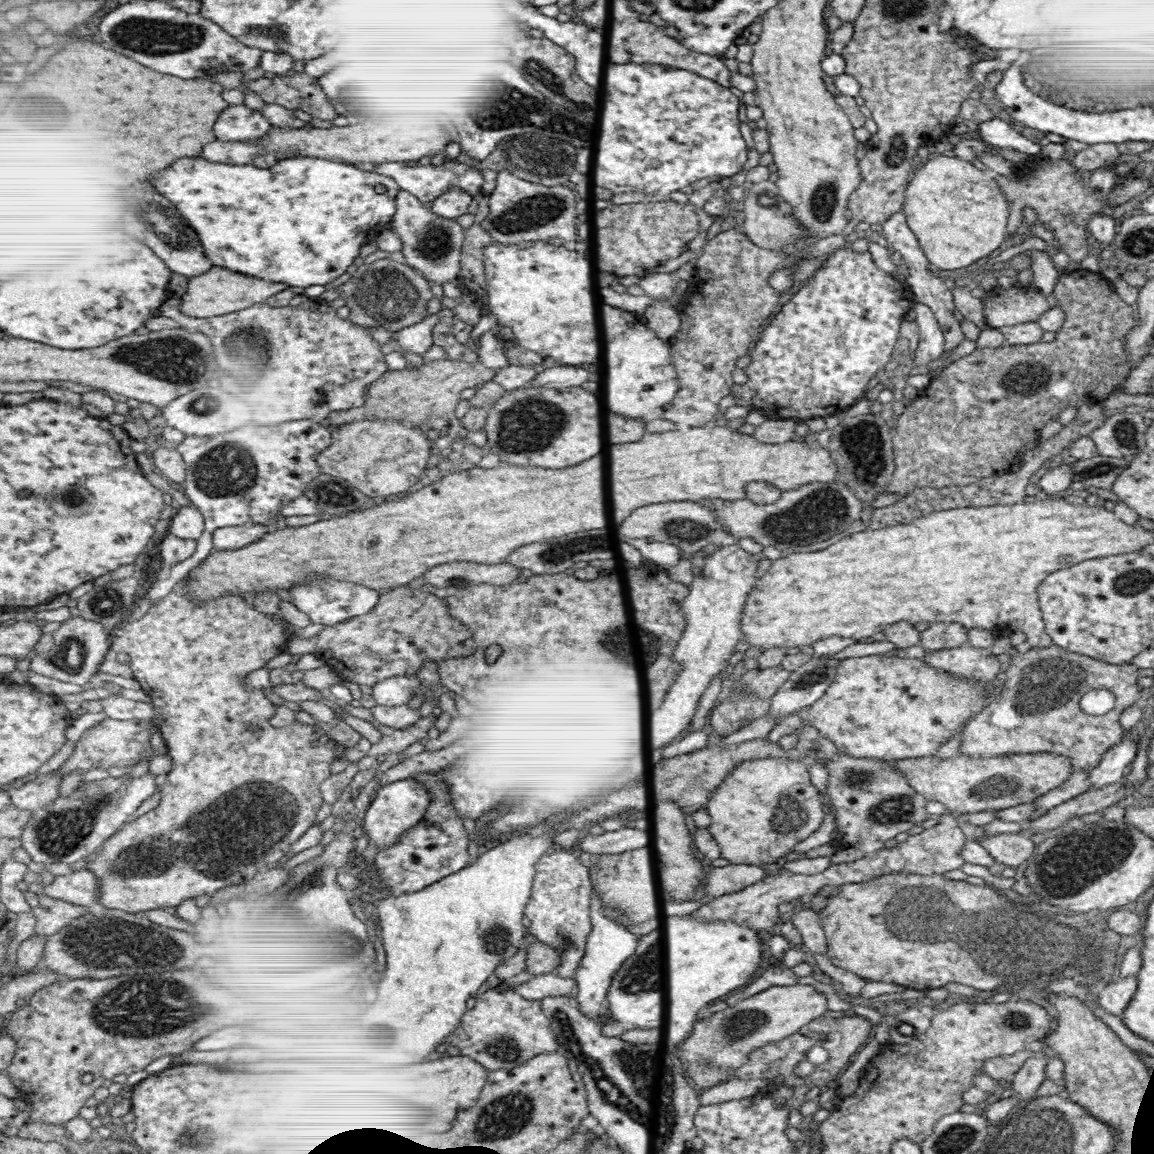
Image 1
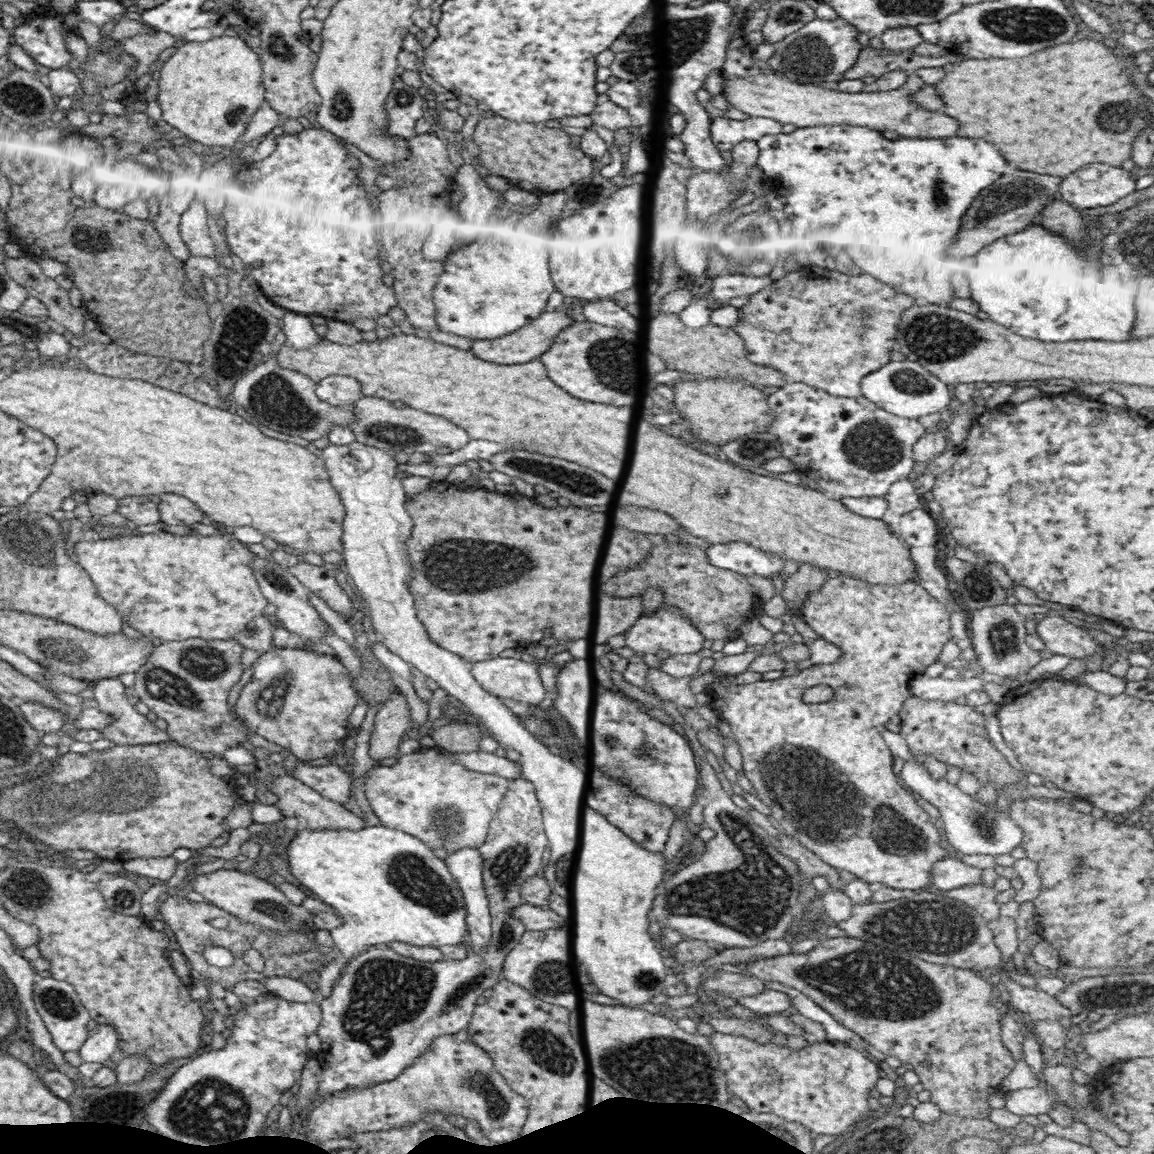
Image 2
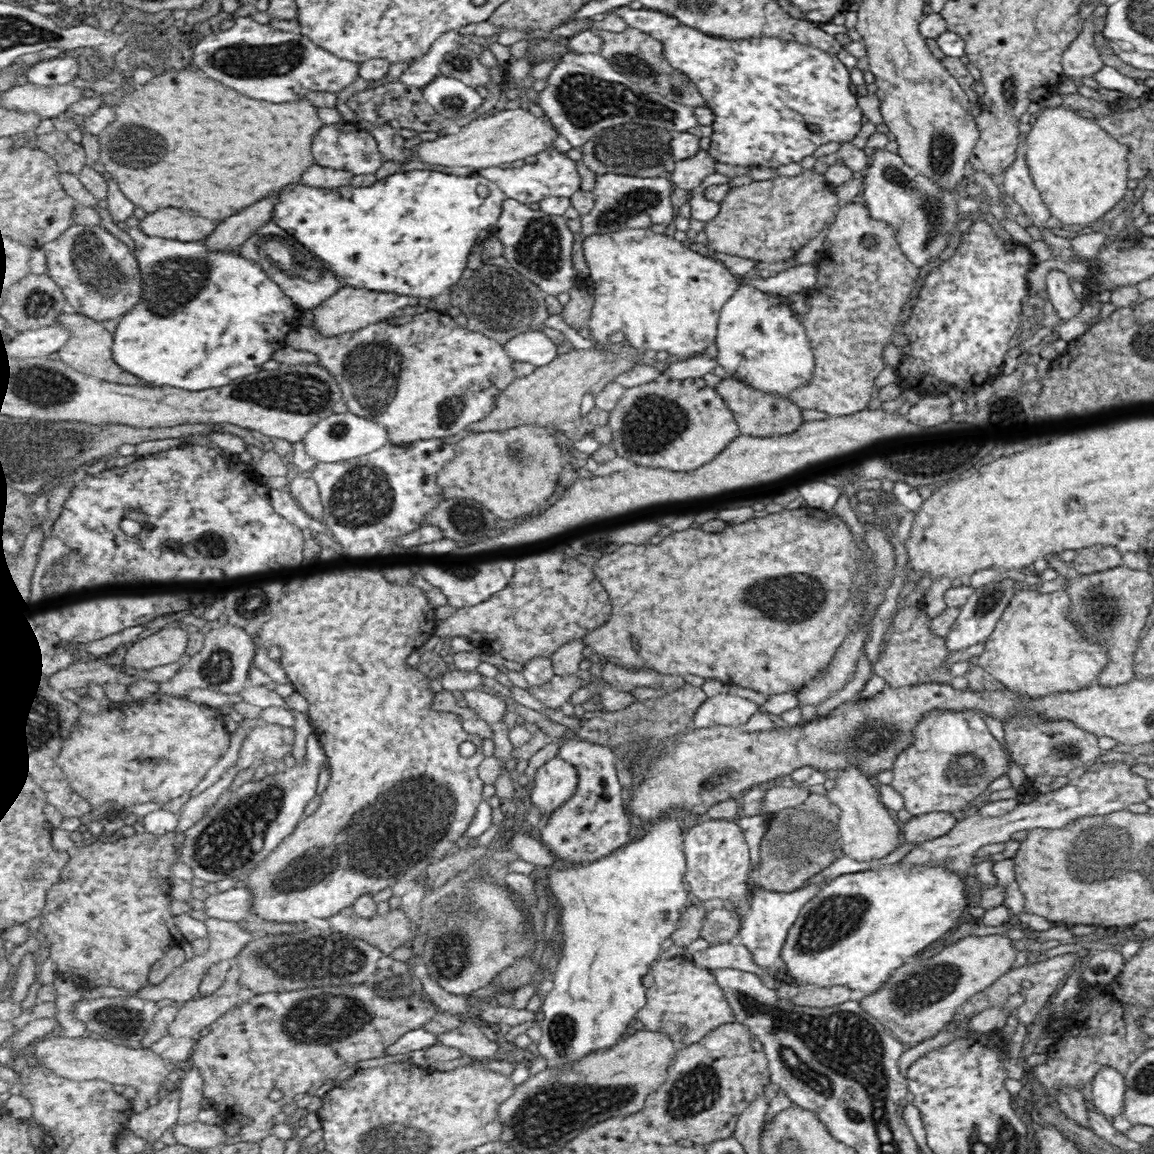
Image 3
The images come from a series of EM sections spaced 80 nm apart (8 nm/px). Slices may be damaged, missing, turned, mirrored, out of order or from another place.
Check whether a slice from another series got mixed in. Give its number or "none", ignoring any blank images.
none

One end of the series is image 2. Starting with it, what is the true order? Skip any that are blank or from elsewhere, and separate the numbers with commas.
2, 1, 3

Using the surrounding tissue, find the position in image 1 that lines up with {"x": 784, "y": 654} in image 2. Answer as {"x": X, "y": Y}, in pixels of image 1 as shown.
{"x": 288, "y": 692}

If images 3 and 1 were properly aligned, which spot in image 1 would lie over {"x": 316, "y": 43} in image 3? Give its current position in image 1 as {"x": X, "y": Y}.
{"x": 226, "y": 24}

